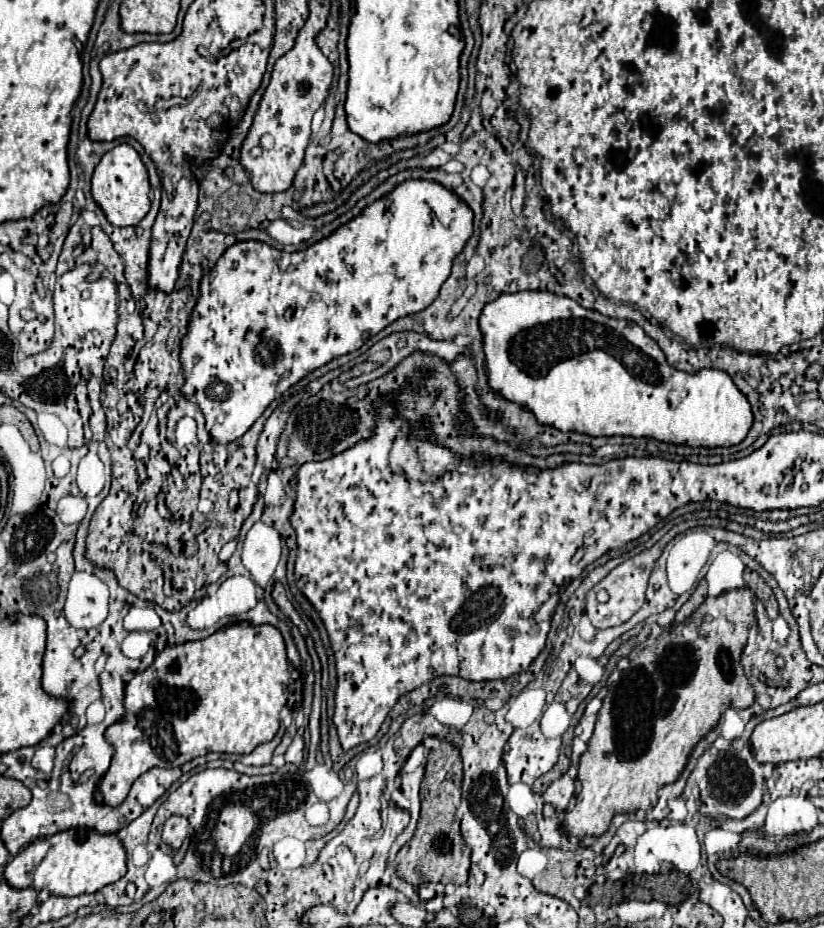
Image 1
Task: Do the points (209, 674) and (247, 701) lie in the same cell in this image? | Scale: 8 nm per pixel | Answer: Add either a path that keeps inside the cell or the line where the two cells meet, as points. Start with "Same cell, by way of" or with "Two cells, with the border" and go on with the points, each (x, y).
Same cell, by way of (213, 682)

